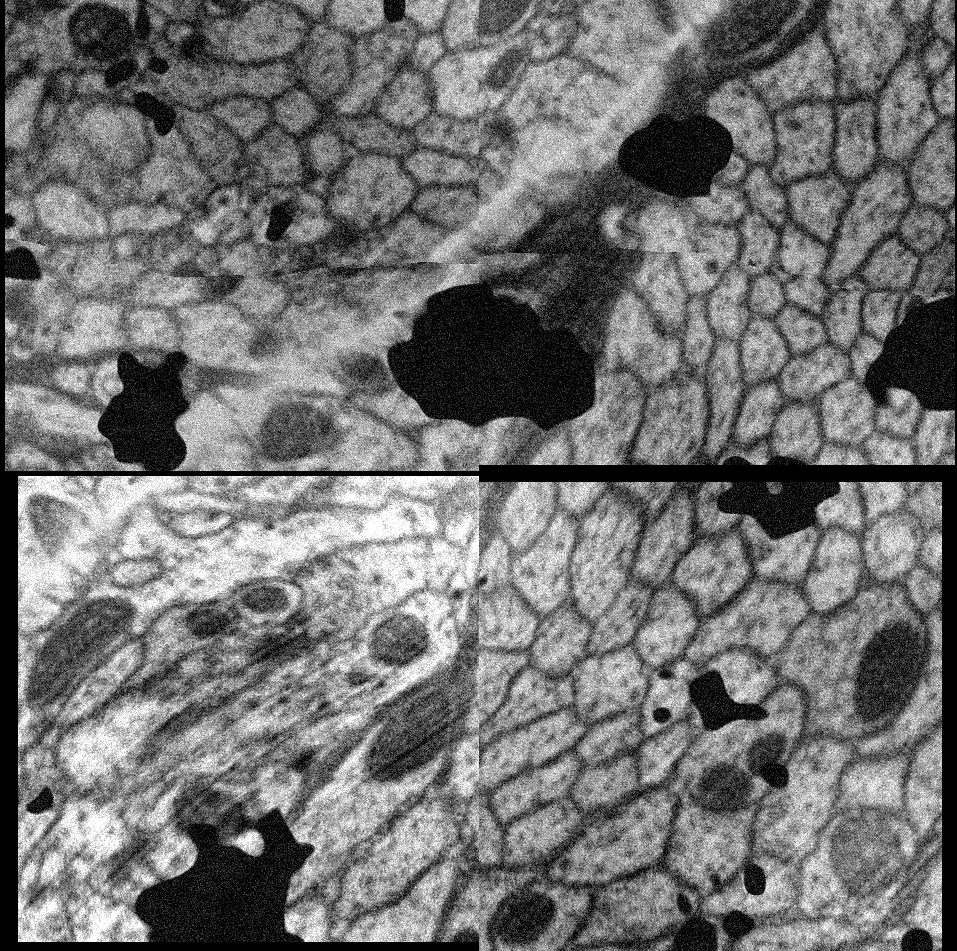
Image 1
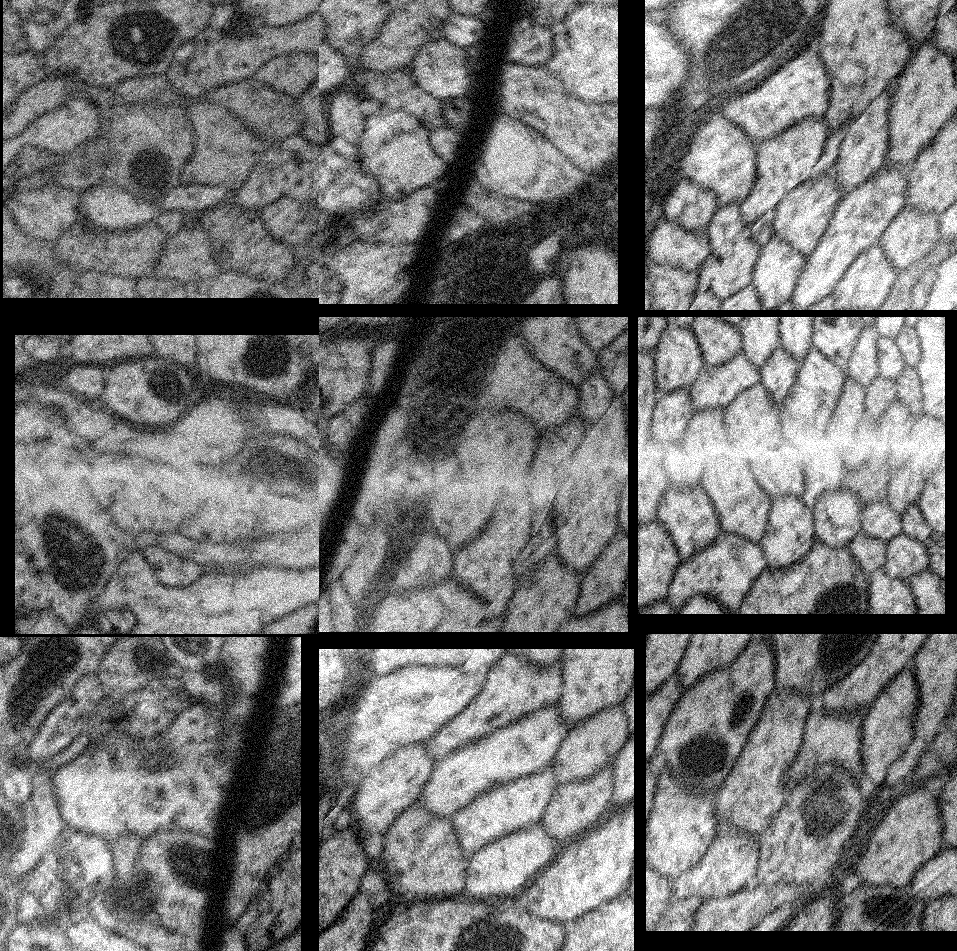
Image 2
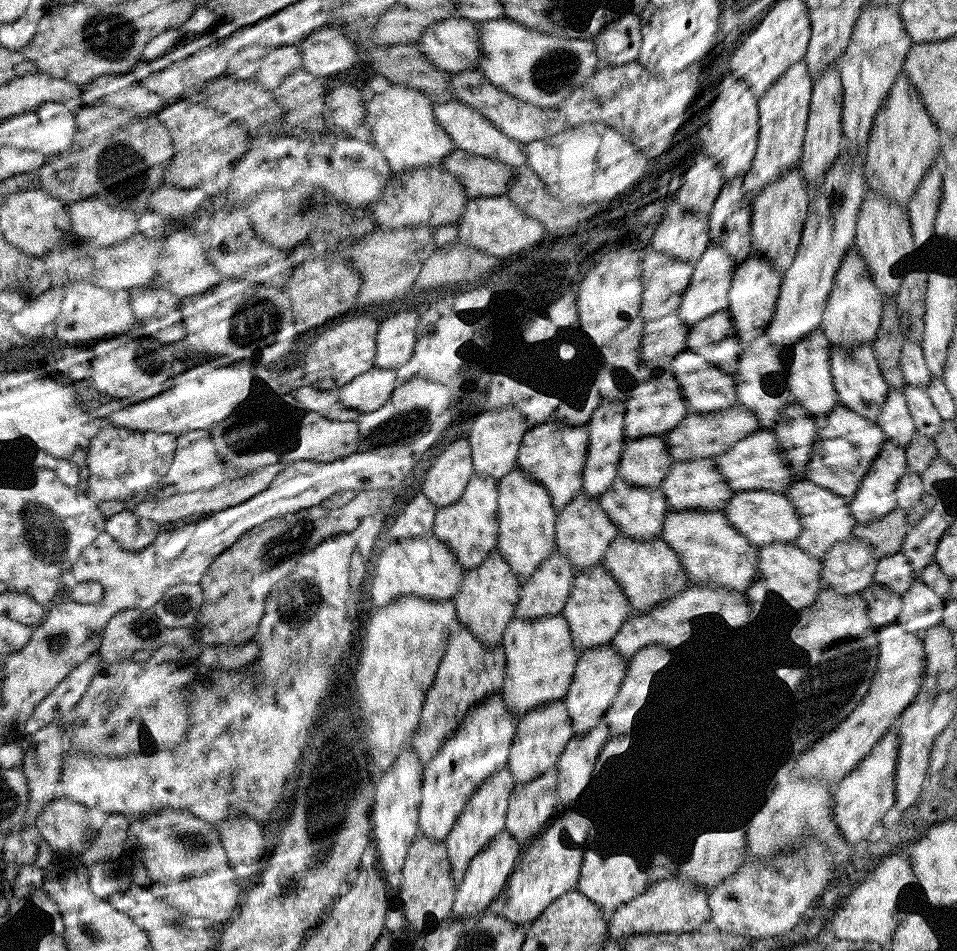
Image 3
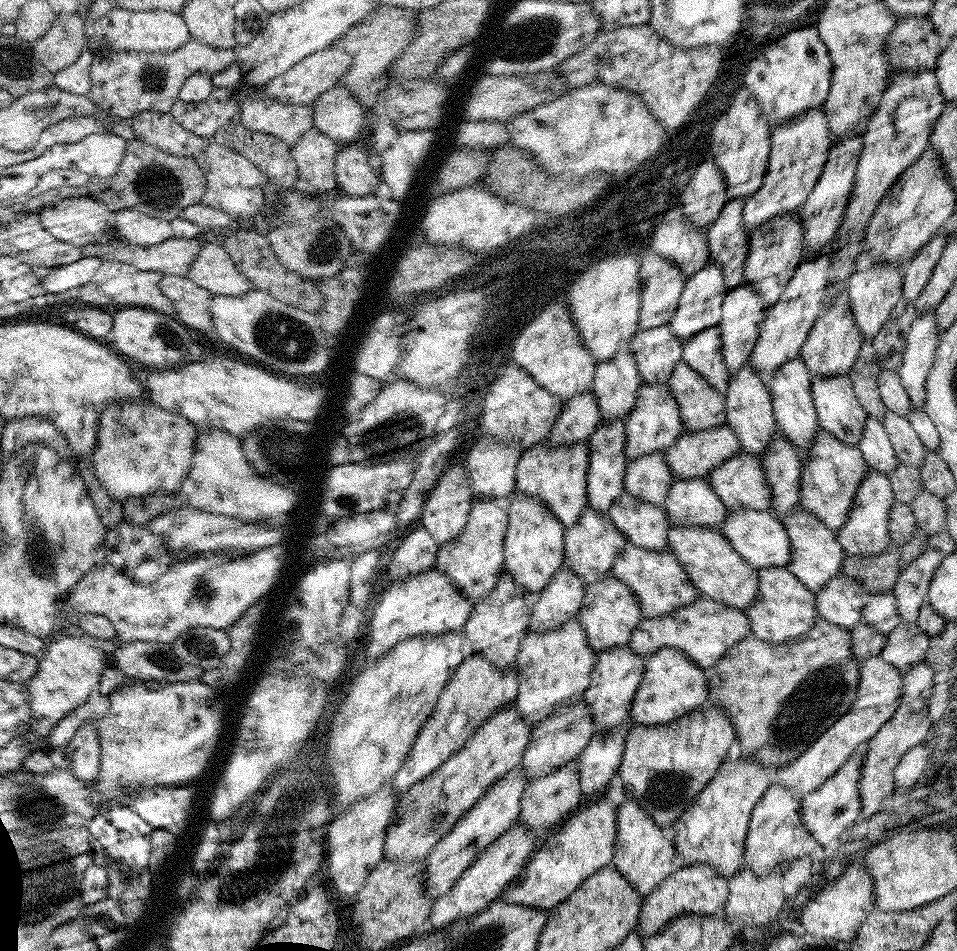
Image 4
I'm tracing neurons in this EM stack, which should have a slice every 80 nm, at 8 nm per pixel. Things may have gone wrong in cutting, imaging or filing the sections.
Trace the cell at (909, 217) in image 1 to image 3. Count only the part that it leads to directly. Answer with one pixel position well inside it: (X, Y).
(886, 241)

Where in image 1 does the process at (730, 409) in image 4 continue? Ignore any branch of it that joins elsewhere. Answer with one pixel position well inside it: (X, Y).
(842, 316)

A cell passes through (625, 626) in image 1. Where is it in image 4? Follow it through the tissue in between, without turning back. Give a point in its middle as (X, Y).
(559, 602)

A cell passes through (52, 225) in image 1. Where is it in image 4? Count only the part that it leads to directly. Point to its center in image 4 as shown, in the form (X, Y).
(140, 229)

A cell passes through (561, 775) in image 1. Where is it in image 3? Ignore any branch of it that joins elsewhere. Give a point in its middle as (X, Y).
(487, 813)

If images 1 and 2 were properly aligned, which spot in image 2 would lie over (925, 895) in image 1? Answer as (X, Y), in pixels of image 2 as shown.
(884, 839)

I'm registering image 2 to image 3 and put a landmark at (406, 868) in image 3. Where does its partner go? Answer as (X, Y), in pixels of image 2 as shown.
(384, 842)

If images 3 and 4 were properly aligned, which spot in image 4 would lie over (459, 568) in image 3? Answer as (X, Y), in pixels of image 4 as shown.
(474, 590)

